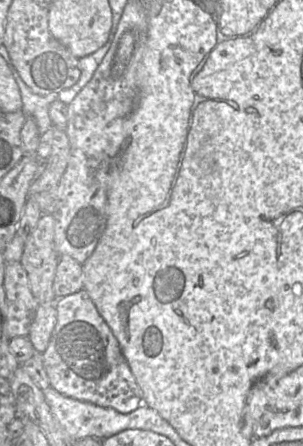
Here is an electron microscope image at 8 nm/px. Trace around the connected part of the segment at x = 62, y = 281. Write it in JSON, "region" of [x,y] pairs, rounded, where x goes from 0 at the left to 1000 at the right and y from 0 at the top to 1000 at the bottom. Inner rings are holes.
{"region":[[[198,574],[175,630],[185,670],[244,659],[274,648],[274,601],[231,574]]]}

